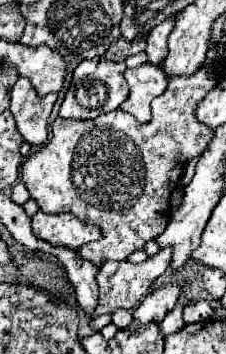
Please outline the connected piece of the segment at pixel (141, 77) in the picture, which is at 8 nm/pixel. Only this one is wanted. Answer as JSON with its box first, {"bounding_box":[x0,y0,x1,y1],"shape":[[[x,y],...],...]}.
{"bounding_box":[120,62,170,124],"shape":[[[150,62],[138,68],[128,68],[124,76],[130,86],[130,96],[120,110],[132,114],[140,124],[146,124],[150,120],[150,102],[166,90],[170,78],[166,78],[166,72],[160,66]]]}

